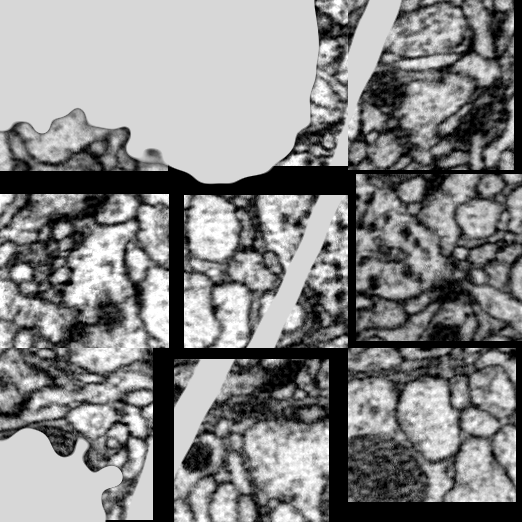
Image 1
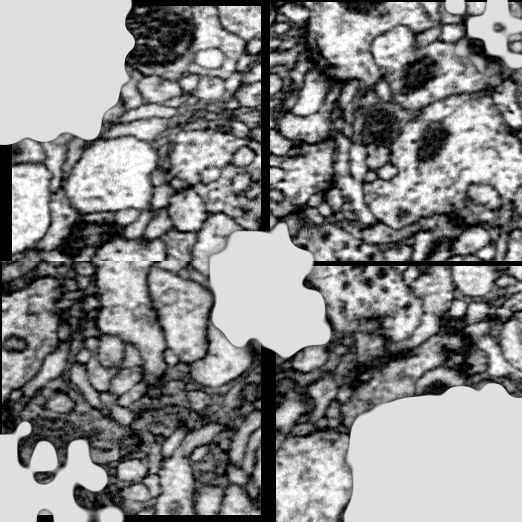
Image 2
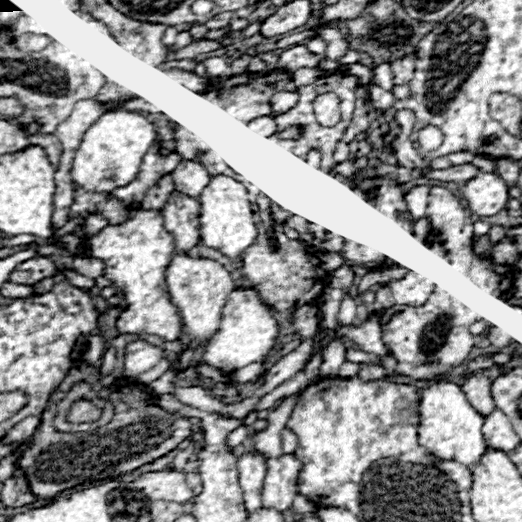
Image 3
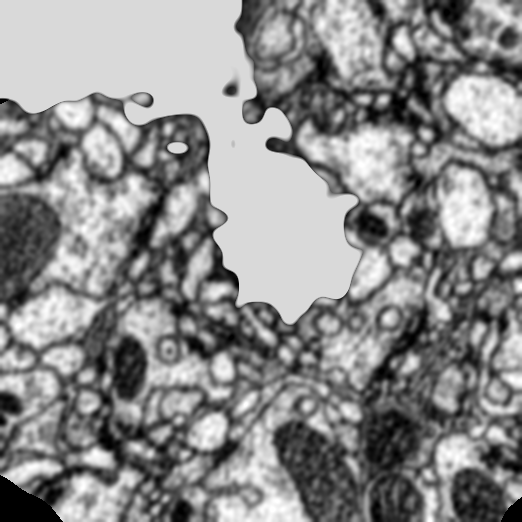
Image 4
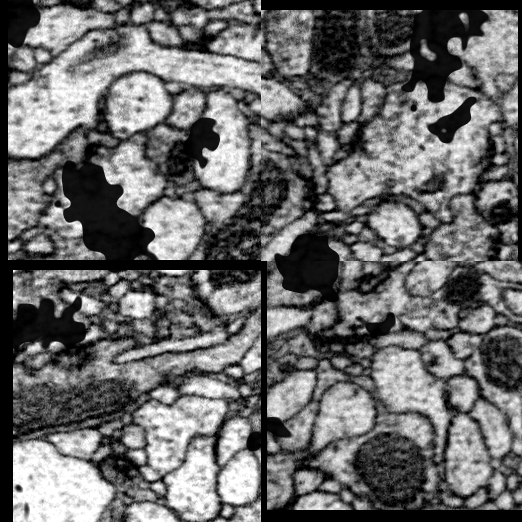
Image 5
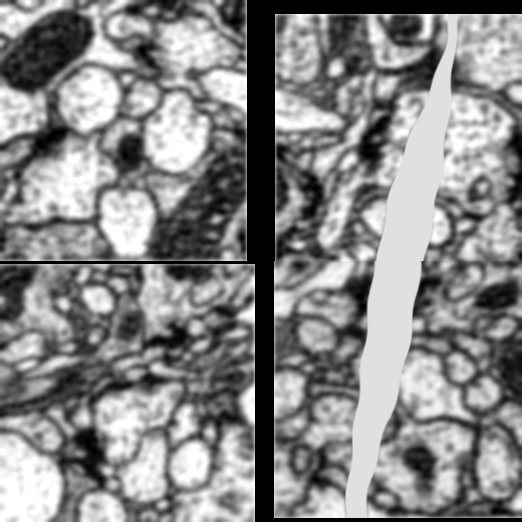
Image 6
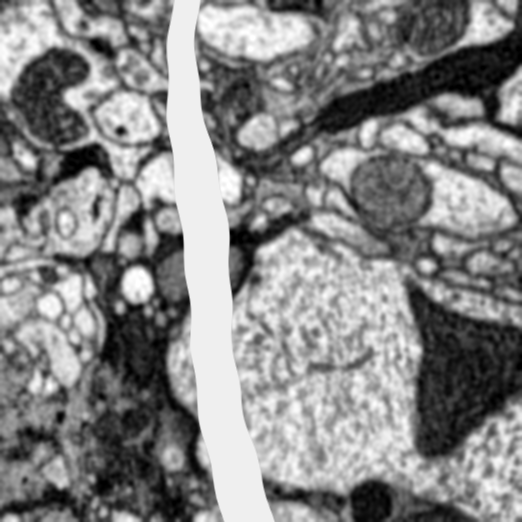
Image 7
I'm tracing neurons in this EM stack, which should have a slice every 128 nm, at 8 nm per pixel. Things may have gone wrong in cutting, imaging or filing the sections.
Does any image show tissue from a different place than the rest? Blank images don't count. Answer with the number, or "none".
7

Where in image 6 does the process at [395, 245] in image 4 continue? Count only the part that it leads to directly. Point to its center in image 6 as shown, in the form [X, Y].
[145, 97]

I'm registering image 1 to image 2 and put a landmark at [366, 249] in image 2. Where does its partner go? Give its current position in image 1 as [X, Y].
[372, 198]

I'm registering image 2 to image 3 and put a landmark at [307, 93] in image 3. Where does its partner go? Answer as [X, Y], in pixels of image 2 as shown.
[282, 160]

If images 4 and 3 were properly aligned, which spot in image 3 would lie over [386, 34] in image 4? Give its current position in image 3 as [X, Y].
[23, 310]

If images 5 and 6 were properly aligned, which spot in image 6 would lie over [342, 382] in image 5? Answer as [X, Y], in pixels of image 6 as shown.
[330, 387]

